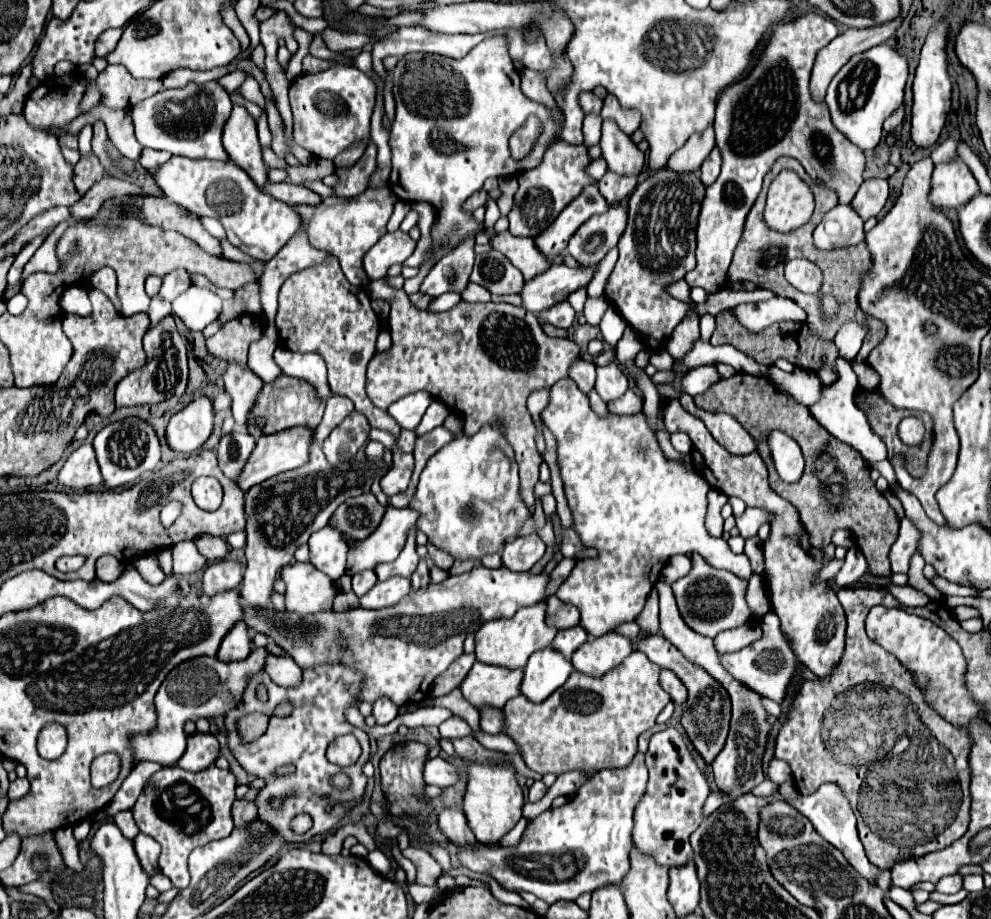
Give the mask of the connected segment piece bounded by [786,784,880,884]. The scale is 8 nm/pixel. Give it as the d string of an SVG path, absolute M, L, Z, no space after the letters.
M822 784L814 794L810 794L810 796L800 794L800 796L796 796L796 798L792 798L792 800L786 800L786 802L788 802L794 810L798 810L802 816L806 816L806 818L812 822L812 826L816 828L816 832L818 832L824 840L828 840L832 846L836 846L836 848L846 856L846 860L848 860L866 880L872 880L872 884L874 884L876 874L878 874L880 870L878 870L874 864L868 862L868 858L866 858L866 854L864 854L864 848L862 848L862 842L860 842L858 832L856 832L854 812L852 812L848 800L842 796L842 792L840 792L840 788L838 788L836 784Z

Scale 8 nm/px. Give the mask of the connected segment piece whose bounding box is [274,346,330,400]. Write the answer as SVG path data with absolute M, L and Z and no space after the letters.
M278 346L274 350L274 362L282 368L282 372L286 376L298 376L298 378L304 378L306 382L314 384L318 394L324 400L330 396L330 388L328 388L328 380L326 380L326 364L324 364L322 356L298 354L298 352L284 350Z

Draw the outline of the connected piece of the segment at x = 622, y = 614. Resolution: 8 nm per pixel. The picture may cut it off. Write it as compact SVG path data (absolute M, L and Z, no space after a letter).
M564 378L550 388L550 402L542 410L540 418L554 434L558 444L558 468L568 506L574 516L574 530L580 534L586 546L592 546L600 552L596 560L576 562L570 576L556 592L562 602L574 604L580 610L580 624L588 634L602 636L624 622L632 622L640 614L640 608L644 608L646 596L654 588L664 564L678 552L698 552L710 566L724 568L746 580L753 575L750 562L744 554L734 554L724 538L714 538L706 532L706 494L710 486L706 480L702 480L702 476L698 476L692 464L664 456L646 414L600 418L592 412L588 396L580 392L576 382Z

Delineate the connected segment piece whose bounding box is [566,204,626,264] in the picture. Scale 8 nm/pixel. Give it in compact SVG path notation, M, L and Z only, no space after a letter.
M624 204L610 206L608 212L592 216L568 242L568 252L580 264L598 264L610 248L618 244L626 226L626 208Z

